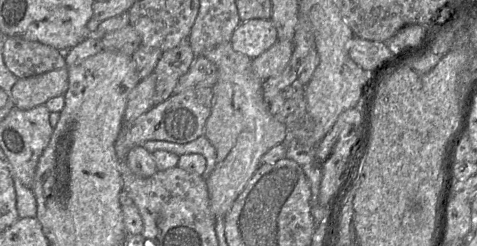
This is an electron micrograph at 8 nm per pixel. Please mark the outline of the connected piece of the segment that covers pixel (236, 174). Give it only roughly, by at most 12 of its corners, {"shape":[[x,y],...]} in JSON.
{"shape":[[230,42],[218,69],[204,136],[217,153],[205,181],[225,217],[285,120],[266,109],[253,60]]}

